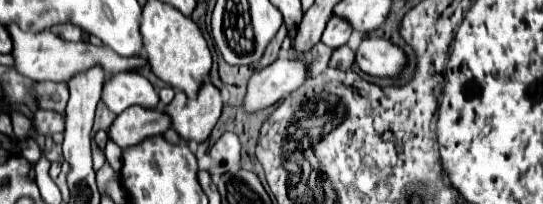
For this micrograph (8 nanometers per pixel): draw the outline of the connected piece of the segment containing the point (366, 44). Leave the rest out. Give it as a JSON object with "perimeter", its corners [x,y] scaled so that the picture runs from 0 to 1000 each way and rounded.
{"perimeter":[[[676,181],[657,240],[657,319],[683,377],[724,387],[750,328],[750,270],[709,181]]]}

